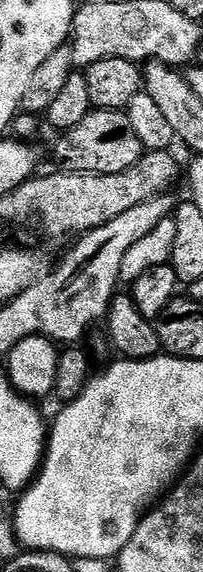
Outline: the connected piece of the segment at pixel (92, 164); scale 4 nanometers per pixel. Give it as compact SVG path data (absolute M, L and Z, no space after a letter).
M94 110L79 122L70 132L64 133L57 144L57 156L64 167L71 172L86 172L96 176L107 174L123 174L135 162L139 162L143 149L139 142L139 134L135 134L135 126L131 126L128 115L124 111L103 112Z

